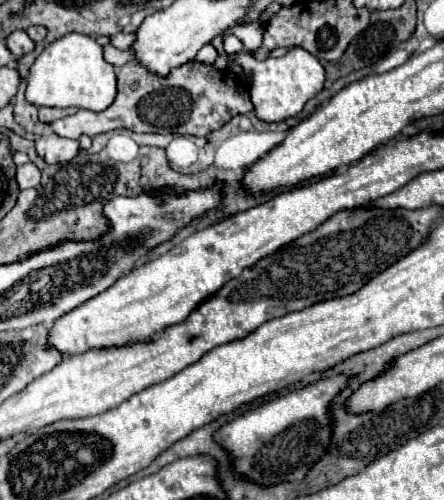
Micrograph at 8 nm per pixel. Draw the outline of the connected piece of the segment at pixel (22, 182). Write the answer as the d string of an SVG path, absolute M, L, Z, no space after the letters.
M27 162L23 166L17 168L17 186L19 190L25 190L25 188L35 188L41 180L41 172L35 164Z

